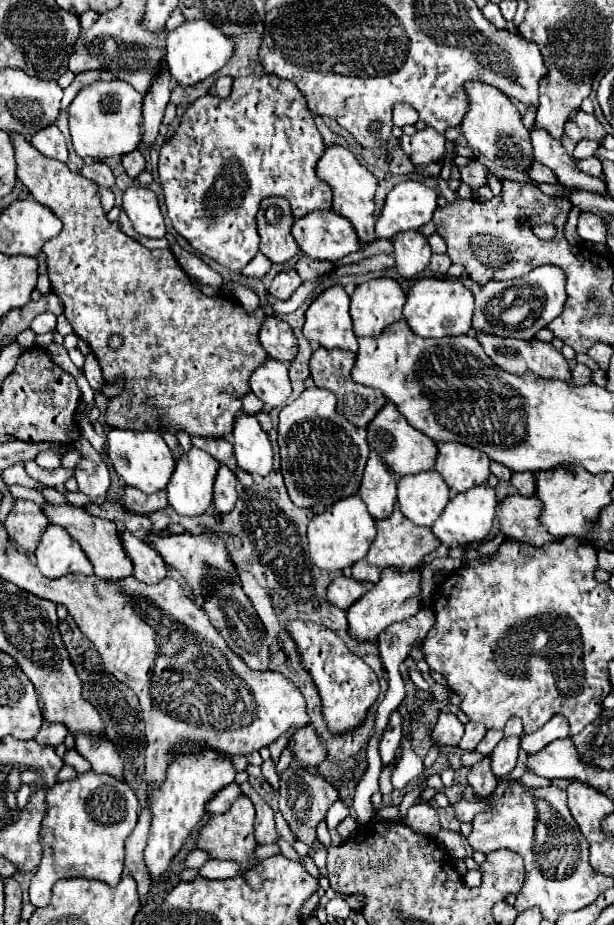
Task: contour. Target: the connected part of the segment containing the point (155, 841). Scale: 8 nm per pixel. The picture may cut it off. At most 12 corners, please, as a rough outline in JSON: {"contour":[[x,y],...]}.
{"contour":[[213,751],[173,757],[151,793],[151,881],[237,771]]}

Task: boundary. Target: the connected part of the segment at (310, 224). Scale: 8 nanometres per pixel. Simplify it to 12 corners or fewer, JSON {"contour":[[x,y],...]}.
{"contour":[[333,211],[297,219],[291,233],[313,259],[359,249],[353,225]]}

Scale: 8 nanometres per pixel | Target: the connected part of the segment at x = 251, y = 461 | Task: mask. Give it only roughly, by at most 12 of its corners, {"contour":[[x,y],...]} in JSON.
{"contour":[[253,415],[233,425],[237,467],[269,475],[273,449]]}

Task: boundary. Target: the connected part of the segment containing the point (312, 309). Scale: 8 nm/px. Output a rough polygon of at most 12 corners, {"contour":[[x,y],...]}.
{"contour":[[325,289],[307,309],[303,335],[325,349],[357,351],[349,297]]}

